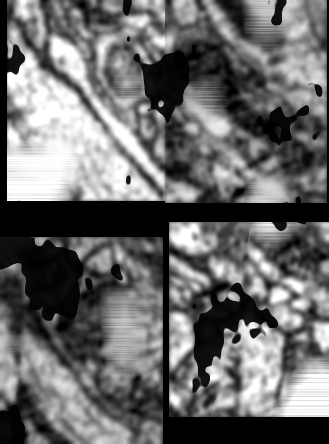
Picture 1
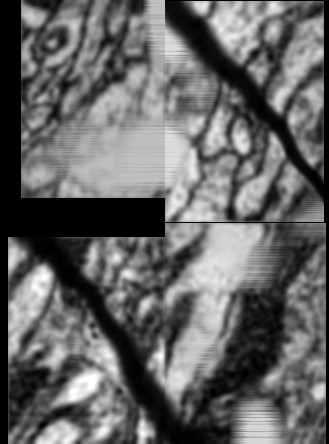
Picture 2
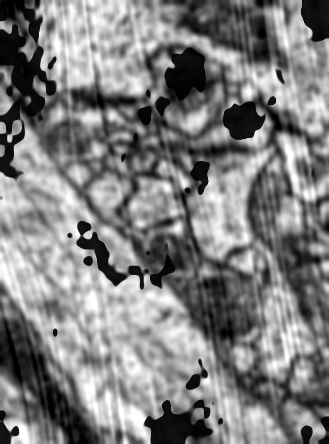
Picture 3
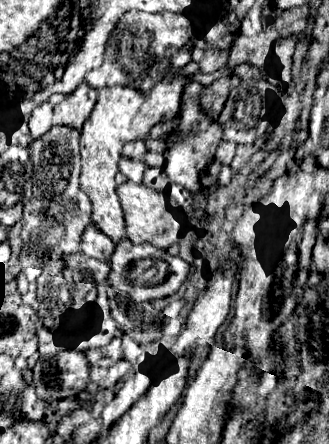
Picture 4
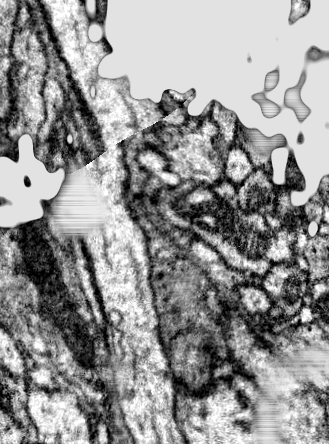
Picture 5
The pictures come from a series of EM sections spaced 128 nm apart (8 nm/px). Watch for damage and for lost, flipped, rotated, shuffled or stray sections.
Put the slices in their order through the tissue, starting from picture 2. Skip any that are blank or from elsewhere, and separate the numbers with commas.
2, 5, 4, 1, 3

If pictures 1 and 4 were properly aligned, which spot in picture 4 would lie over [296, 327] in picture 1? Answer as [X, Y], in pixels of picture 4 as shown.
[60, 139]

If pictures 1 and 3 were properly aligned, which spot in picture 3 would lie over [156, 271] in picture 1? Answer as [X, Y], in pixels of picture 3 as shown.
[289, 252]

